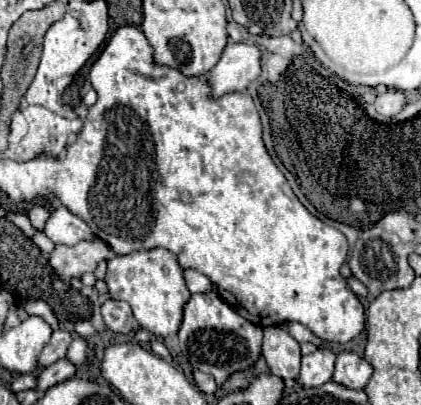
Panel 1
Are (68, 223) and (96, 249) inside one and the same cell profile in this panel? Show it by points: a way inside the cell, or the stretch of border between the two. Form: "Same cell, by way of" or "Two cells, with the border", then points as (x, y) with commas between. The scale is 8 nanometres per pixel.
Two cells, with the border (56, 245), (76, 245), (77, 243), (79, 243), (79, 241), (91, 240), (94, 236)

